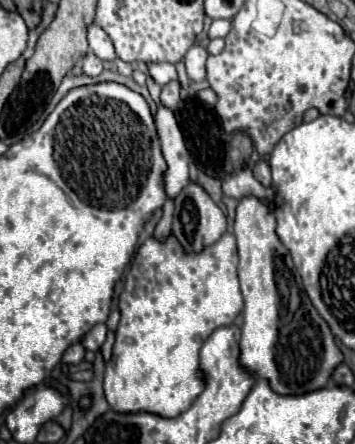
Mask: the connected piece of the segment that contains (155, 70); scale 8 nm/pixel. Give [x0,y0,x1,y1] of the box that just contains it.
[148,63,178,85]

